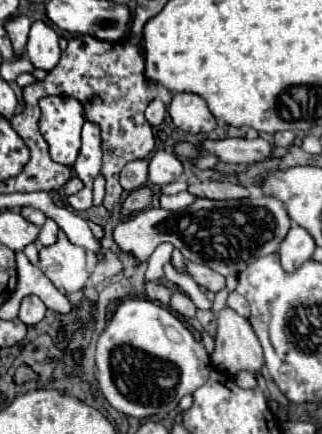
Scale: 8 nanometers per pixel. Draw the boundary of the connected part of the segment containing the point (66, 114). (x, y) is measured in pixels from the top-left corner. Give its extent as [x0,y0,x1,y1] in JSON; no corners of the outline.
[39,96,85,168]

